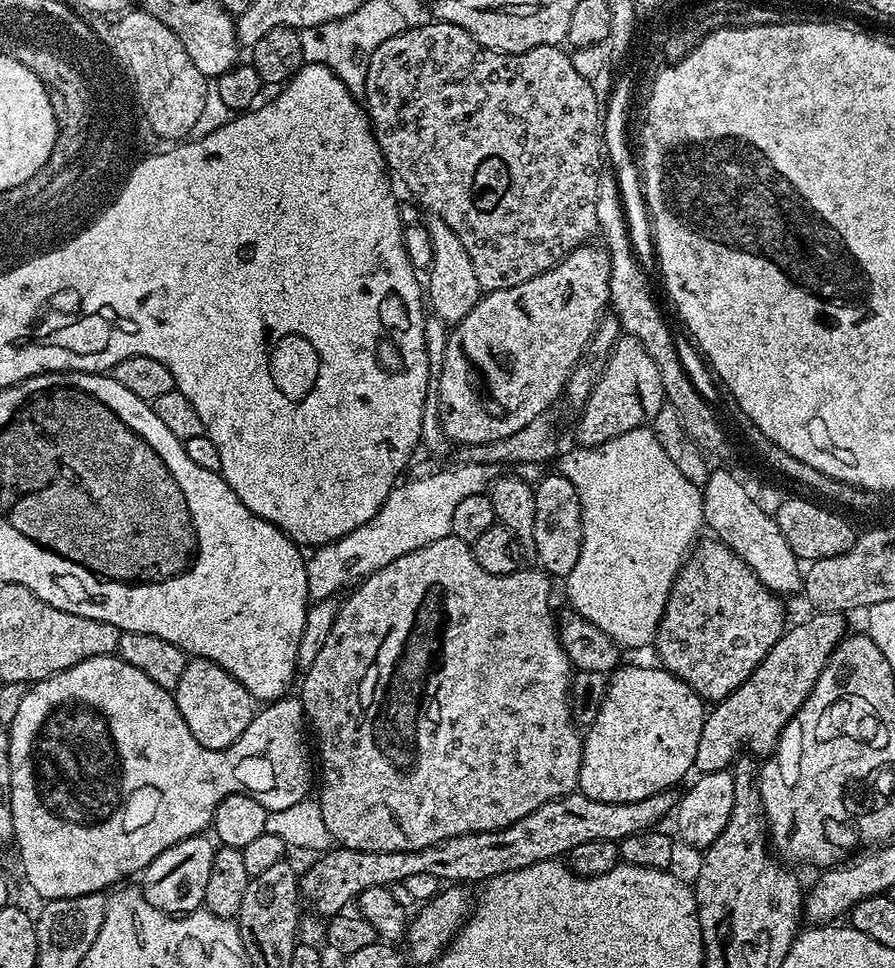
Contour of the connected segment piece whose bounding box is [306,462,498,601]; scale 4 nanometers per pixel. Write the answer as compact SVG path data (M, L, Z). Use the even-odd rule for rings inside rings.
M457 464L457 468L444 468L417 480L405 479L397 483L374 518L334 542L319 545L313 551L316 553L306 560L309 597L313 601L333 599L340 594L336 592L342 591L344 584L351 580L356 582L371 576L390 566L390 562L402 558L402 554L410 554L422 546L430 546L430 542L438 542L438 538L452 535L454 510L461 504L462 498L487 493L498 479L495 464Z

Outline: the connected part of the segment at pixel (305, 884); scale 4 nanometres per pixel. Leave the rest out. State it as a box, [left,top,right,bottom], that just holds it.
[300,790,678,918]

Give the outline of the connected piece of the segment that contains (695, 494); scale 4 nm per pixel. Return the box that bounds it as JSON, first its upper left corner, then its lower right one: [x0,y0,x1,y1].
[558,426,705,649]

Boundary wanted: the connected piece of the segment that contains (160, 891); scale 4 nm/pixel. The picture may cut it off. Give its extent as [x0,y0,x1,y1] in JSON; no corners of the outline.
[142,834,216,914]

